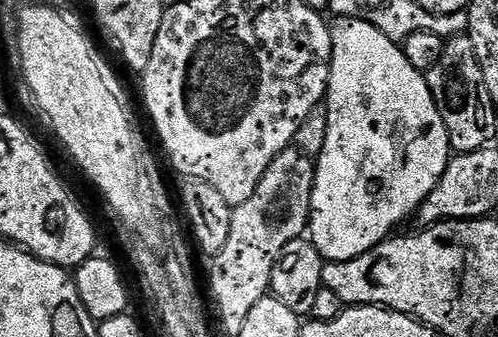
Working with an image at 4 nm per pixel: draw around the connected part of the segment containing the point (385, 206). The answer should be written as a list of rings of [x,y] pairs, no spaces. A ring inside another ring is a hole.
[[[336,16],[331,19],[330,29],[332,63],[326,95],[328,127],[326,148],[322,148],[314,162],[316,179],[312,193],[310,241],[325,260],[345,262],[376,247],[404,218],[409,219],[415,213],[445,174],[450,147],[446,124],[434,104],[427,77],[406,60],[403,49],[392,42],[381,27],[379,30],[364,16]]]

